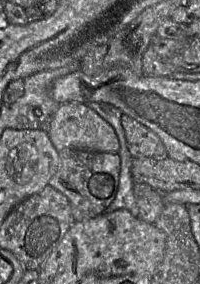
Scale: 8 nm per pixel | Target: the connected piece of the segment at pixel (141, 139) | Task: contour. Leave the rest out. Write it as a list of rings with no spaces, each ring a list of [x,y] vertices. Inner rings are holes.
[[[123,113],[121,124],[124,129],[126,145],[132,158],[166,156],[166,148],[156,133]]]

